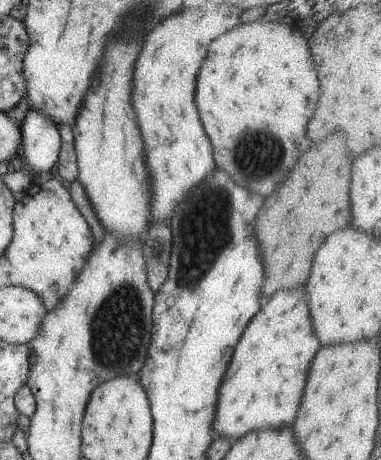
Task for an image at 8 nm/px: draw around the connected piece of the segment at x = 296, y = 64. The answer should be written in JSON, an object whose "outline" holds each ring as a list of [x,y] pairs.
{"outline":[[[259,20],[246,24],[241,23],[240,26],[220,34],[218,38],[212,40],[197,73],[194,106],[196,106],[203,130],[210,144],[212,144],[214,167],[218,168],[218,170],[224,170],[224,174],[228,178],[232,178],[234,182],[238,182],[240,186],[246,186],[250,192],[256,192],[256,194],[262,194],[262,196],[268,196],[278,184],[282,184],[282,178],[286,178],[286,174],[290,172],[290,166],[294,166],[296,158],[310,146],[310,140],[306,138],[306,122],[308,122],[308,118],[310,118],[310,114],[314,110],[316,98],[318,98],[318,78],[316,78],[314,68],[314,62],[310,58],[308,41],[303,38],[300,30],[281,23],[259,22]]]}

